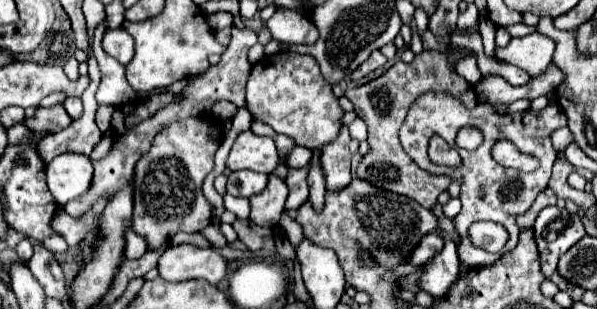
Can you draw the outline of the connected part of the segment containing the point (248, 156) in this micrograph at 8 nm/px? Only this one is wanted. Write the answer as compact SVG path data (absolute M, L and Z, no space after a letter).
M242 131L228 155L228 167L232 171L238 169L250 169L260 173L274 173L278 167L280 157L276 151L276 145L270 137L258 137L252 131Z

